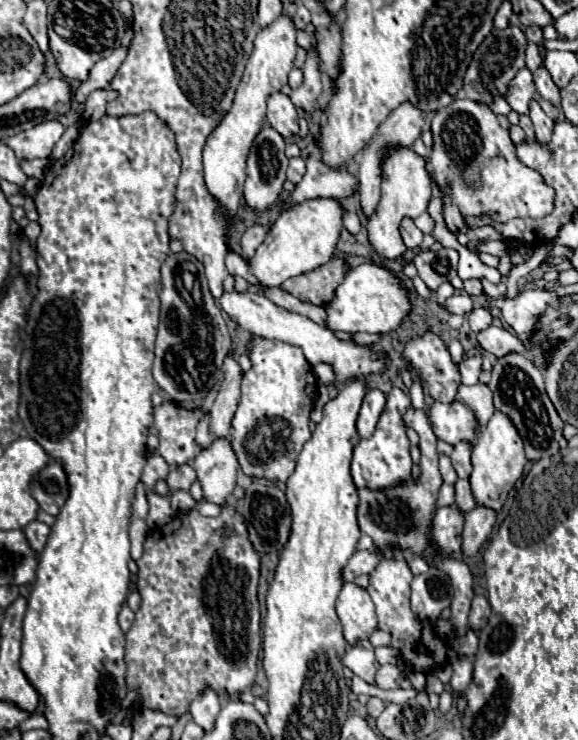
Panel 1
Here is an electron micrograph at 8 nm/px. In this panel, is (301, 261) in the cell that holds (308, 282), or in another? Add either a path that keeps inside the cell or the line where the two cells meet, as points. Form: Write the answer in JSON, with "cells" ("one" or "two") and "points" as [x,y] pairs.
{"cells":"two","points":[[280,287],[287,279],[314,271],[317,267],[328,263],[332,258]]}

